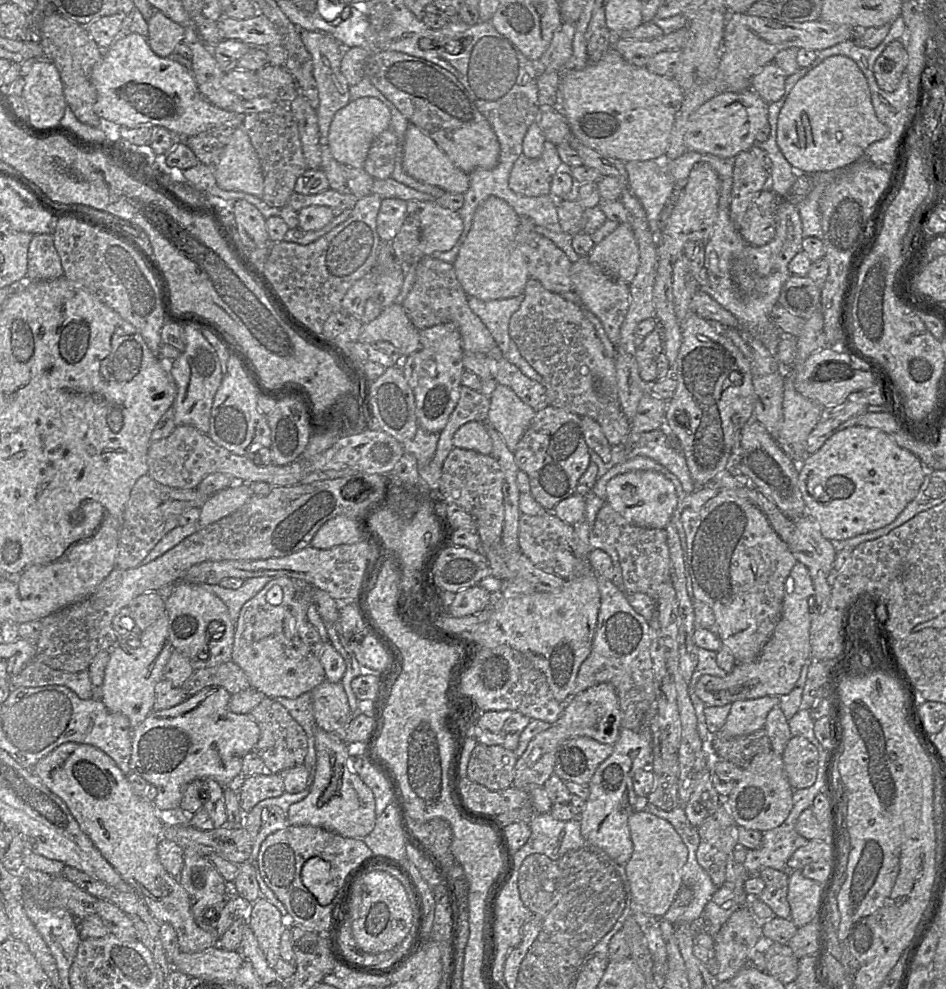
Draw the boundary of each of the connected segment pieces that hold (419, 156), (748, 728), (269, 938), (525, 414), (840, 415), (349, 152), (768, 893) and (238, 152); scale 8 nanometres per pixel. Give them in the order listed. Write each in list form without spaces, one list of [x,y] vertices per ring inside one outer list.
[[[409,124],[402,142],[403,168],[412,178],[439,187],[446,193],[464,195],[470,187],[469,175],[456,168],[437,144],[417,126]]]
[[[764,696],[733,702],[723,727],[714,735],[717,738],[733,738],[762,729],[767,714],[779,701],[778,696]]]
[[[260,897],[257,901],[252,903],[248,910],[242,910],[242,906],[240,906],[240,917],[245,920],[256,936],[269,966],[275,968],[276,963],[281,958],[280,943],[286,926],[286,917],[283,917],[280,911],[263,897]]]
[[[498,384],[490,396],[487,419],[503,437],[507,447],[514,452],[529,427],[536,411],[525,404],[508,386]]]
[[[862,392],[851,393],[843,403],[823,408],[816,427],[806,441],[807,455],[817,452],[835,433],[858,425],[858,418],[868,411],[868,404]]]
[[[372,97],[350,101],[334,115],[328,133],[328,146],[333,157],[341,164],[363,168],[369,149],[375,138],[390,128],[391,113],[379,99]]]
[[[763,868],[759,876],[764,882],[764,889],[759,896],[761,902],[773,911],[775,917],[790,919],[787,901],[789,875],[773,868]]]
[[[235,128],[215,168],[217,185],[227,191],[240,191],[261,198],[263,174],[260,159],[243,128]]]

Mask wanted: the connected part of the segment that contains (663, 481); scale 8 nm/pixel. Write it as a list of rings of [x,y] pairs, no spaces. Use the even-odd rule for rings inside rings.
[[[633,471],[612,478],[606,502],[630,523],[644,528],[664,529],[678,506],[678,495],[671,480],[656,471]]]

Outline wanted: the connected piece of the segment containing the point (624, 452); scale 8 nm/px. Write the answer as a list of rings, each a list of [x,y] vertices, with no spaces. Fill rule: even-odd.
[[[664,425],[661,429],[649,432],[630,432],[627,439],[611,446],[611,459],[607,464],[590,453],[591,462],[598,466],[598,478],[605,475],[610,466],[626,462],[637,456],[651,458],[665,467],[681,483],[685,496],[696,490],[682,450],[675,449],[669,442]]]

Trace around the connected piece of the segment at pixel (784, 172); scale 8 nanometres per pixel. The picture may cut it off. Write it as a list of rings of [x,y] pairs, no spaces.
[[[771,129],[769,138],[762,144],[755,144],[765,151],[771,160],[771,191],[780,198],[786,198],[798,178],[798,172],[790,165],[777,141],[777,129]]]

